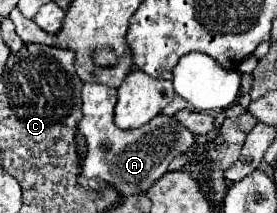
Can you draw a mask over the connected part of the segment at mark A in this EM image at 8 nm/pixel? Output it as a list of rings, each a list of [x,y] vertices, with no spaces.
[[[85,83],[81,91],[83,99],[83,119],[79,121],[79,131],[89,143],[89,153],[83,161],[85,177],[99,177],[105,183],[113,185],[121,195],[145,193],[163,173],[167,173],[169,163],[183,151],[187,151],[195,137],[179,121],[167,115],[157,115],[147,125],[139,129],[119,129],[113,119],[117,89],[101,83]]]

